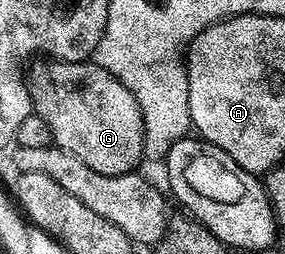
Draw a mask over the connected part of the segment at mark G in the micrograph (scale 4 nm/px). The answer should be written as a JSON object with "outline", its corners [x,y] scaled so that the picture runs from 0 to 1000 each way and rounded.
{"outline":[[[123,240],[102,264],[102,339],[109,413],[119,449],[137,453],[158,492],[172,492],[189,575],[298,634],[340,681],[418,689],[477,669],[502,626],[502,449],[481,413],[481,382],[382,291],[365,264],[330,240],[288,248],[225,248],[218,240]]]}

